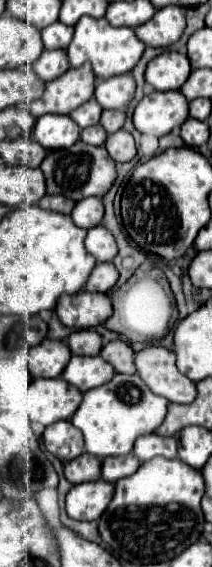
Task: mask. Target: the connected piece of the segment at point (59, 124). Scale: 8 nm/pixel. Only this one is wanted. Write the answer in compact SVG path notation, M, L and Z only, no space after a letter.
M46 114L40 116L34 130L34 140L46 150L70 148L80 138L80 126L70 116Z

